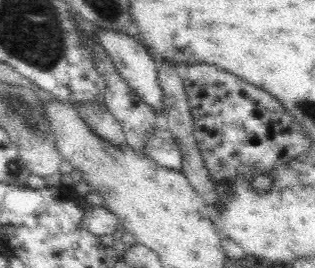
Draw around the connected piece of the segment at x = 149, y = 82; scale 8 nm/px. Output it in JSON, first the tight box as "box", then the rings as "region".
{"box":[94,27,162,114],"region":[[[97,27],[94,31],[99,44],[107,51],[109,58],[113,61],[119,74],[126,80],[126,83],[135,91],[144,103],[151,105],[156,114],[159,114],[160,103],[162,103],[162,88],[158,84],[156,65],[152,56],[148,54],[144,45],[134,37],[127,33],[118,33],[109,29],[100,29]]]}

